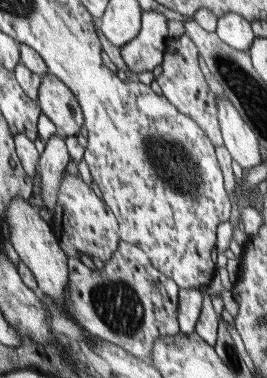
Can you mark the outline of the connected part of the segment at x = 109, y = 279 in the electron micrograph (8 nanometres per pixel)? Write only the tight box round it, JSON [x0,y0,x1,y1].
[36,241,180,361]

